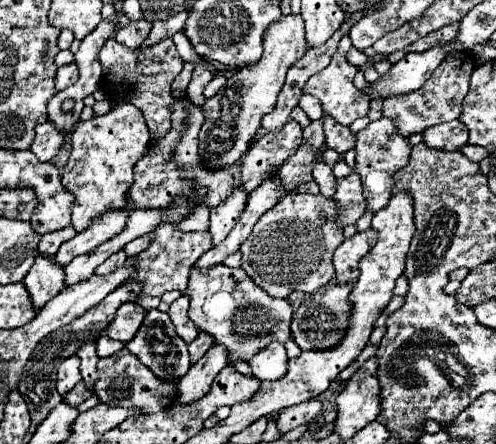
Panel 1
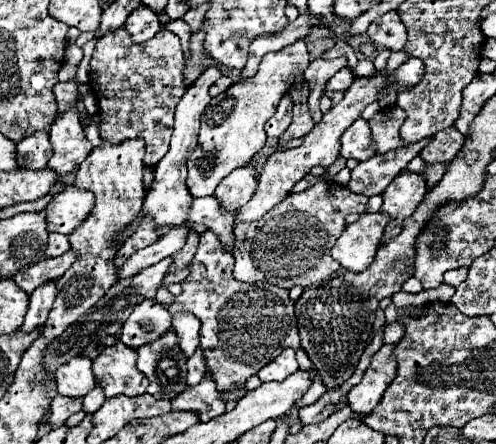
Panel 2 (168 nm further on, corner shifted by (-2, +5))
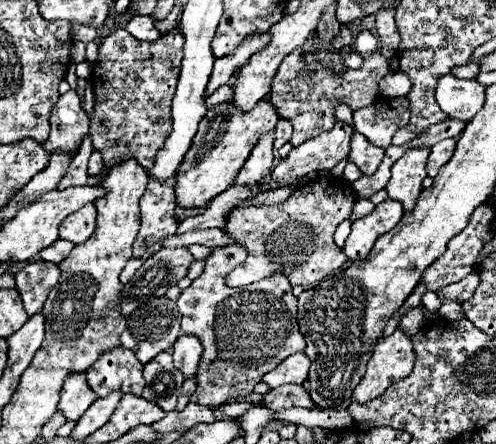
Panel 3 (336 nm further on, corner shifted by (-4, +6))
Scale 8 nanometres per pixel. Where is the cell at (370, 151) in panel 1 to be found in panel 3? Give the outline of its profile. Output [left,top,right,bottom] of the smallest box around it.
[354,97,410,147]

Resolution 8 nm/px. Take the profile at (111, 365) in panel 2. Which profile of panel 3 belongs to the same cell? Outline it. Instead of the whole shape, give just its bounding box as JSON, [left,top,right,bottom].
[86,347,144,397]

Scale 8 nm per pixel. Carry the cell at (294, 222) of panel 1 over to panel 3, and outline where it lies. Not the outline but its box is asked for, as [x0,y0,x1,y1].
[226,175,356,289]

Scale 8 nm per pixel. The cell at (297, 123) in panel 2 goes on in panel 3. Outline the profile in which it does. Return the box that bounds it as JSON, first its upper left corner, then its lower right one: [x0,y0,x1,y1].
[270,31,390,147]

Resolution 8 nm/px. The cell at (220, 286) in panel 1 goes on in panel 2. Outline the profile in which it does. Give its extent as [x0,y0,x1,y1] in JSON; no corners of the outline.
[170,230,300,392]

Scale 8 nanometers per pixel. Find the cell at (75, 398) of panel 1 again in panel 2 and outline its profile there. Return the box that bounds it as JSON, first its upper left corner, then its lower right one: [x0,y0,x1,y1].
[48,394,82,426]

